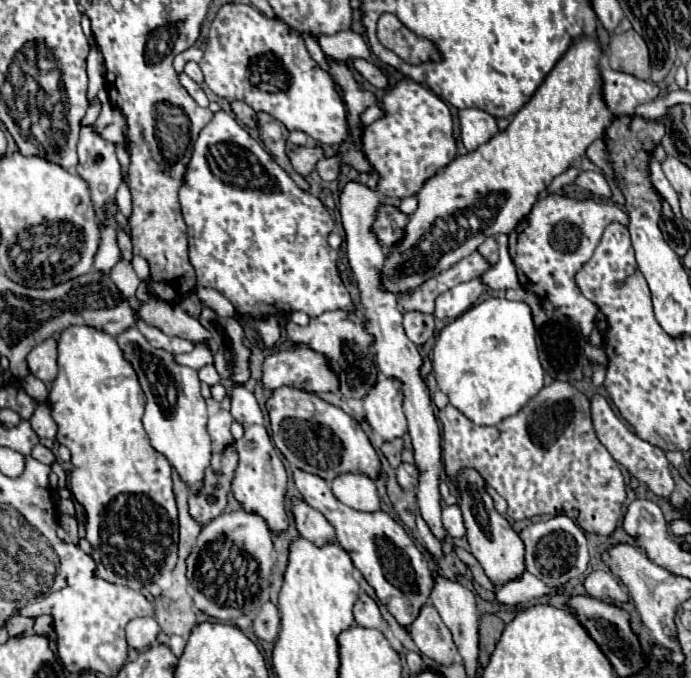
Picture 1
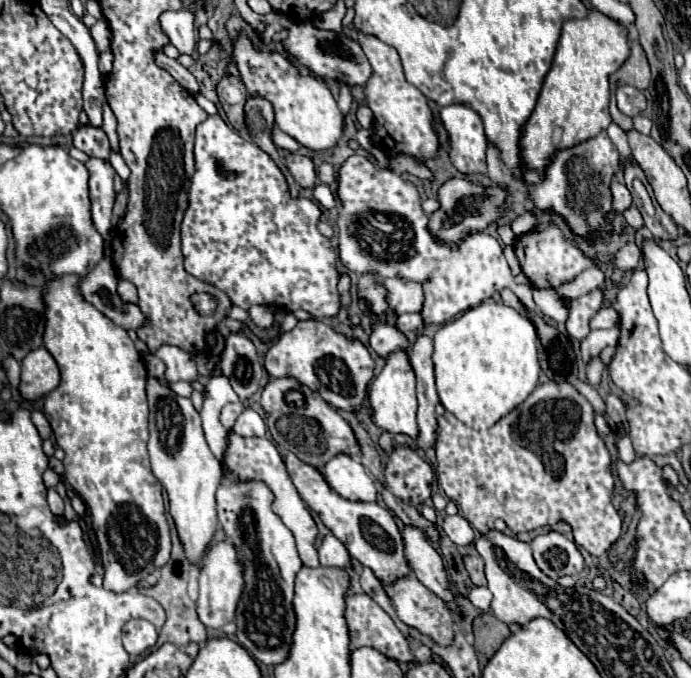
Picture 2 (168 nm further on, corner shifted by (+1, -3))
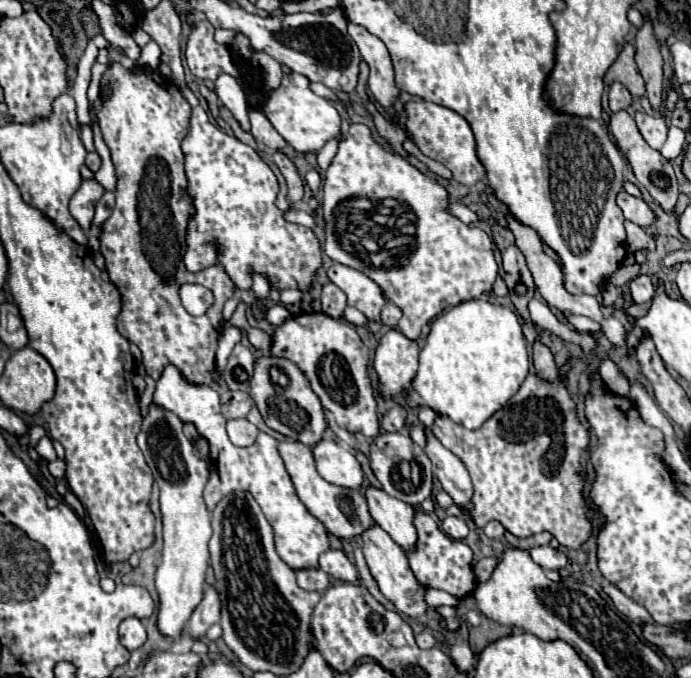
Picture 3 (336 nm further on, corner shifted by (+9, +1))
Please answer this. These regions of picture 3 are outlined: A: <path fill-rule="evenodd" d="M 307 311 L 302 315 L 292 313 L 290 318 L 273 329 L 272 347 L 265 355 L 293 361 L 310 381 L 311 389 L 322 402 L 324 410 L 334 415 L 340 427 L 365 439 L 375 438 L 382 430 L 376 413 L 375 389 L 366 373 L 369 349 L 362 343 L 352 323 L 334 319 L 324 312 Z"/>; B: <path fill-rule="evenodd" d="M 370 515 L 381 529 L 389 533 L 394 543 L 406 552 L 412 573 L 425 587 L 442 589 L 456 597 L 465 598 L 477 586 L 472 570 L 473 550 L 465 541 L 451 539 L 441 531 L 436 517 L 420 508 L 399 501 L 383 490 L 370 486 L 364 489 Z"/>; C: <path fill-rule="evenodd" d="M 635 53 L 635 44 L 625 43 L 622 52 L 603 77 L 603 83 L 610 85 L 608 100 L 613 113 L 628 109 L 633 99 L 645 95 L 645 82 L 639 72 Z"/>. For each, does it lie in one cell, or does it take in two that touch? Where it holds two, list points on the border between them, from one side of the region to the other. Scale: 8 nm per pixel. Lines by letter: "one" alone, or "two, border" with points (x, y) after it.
A: one
B: two, border (417, 507), (413, 517), (417, 540), (414, 548), (406, 552)
C: two, border (609, 84), (619, 81), (633, 98)

